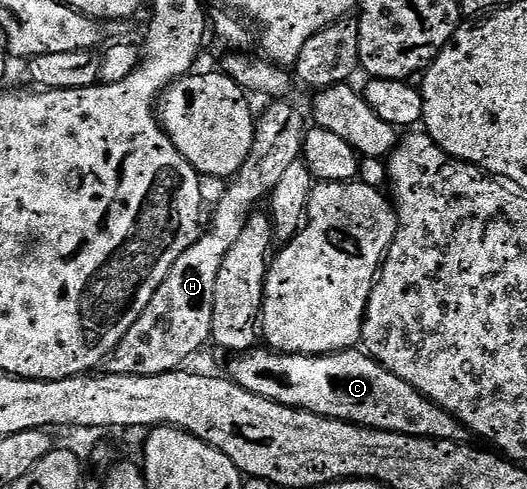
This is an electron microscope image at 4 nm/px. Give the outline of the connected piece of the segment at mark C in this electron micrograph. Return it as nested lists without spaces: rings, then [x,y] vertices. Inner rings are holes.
[[[254,348],[238,353],[227,370],[228,377],[239,383],[247,392],[263,396],[272,402],[290,406],[293,410],[306,410],[324,418],[338,418],[340,422],[353,422],[368,426],[370,430],[386,430],[416,438],[451,440],[461,444],[470,437],[471,431],[451,412],[423,396],[407,380],[395,376],[386,366],[370,358],[360,349],[340,350],[334,354],[278,354],[268,348]]]

